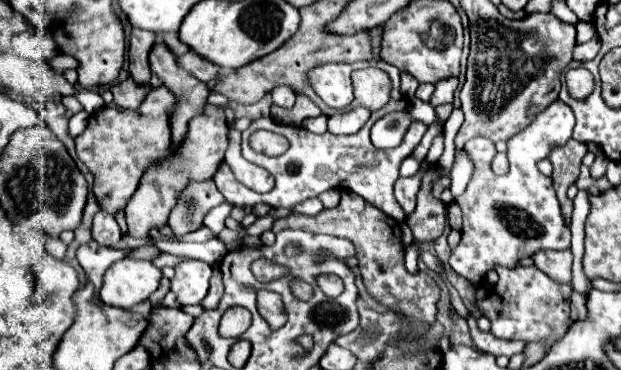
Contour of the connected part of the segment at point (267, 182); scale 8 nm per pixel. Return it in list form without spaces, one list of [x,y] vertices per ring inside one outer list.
[[[230,122],[230,146],[226,150],[226,164],[232,168],[234,176],[244,184],[248,186],[250,190],[256,190],[256,192],[270,192],[272,186],[274,186],[274,178],[268,170],[248,162],[242,152],[240,152],[240,132],[232,128],[232,122]]]

